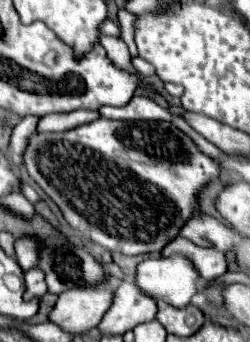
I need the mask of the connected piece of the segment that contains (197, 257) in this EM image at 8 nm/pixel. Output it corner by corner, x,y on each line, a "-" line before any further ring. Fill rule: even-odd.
182,235
174,237
160,253
164,257
172,257
174,253
186,255
204,281
216,281
218,277
222,277
226,273
226,255
224,253
220,253
218,249
212,249
212,247
210,249
198,247
192,241
184,239

